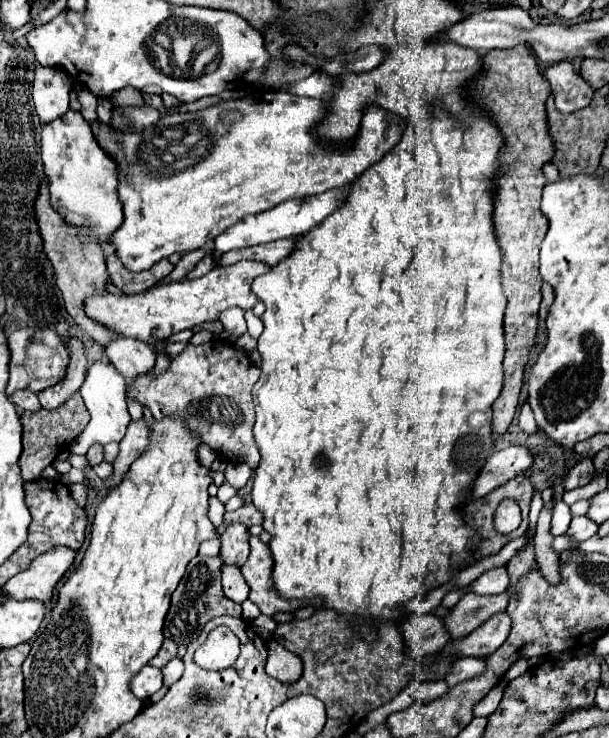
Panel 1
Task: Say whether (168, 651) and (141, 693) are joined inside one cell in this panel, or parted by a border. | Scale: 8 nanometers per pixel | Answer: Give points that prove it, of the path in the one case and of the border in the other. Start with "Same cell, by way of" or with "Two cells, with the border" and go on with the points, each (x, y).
Two cells, with the border (149, 664), (152, 667), (157, 667), (158, 669), (162, 670)

